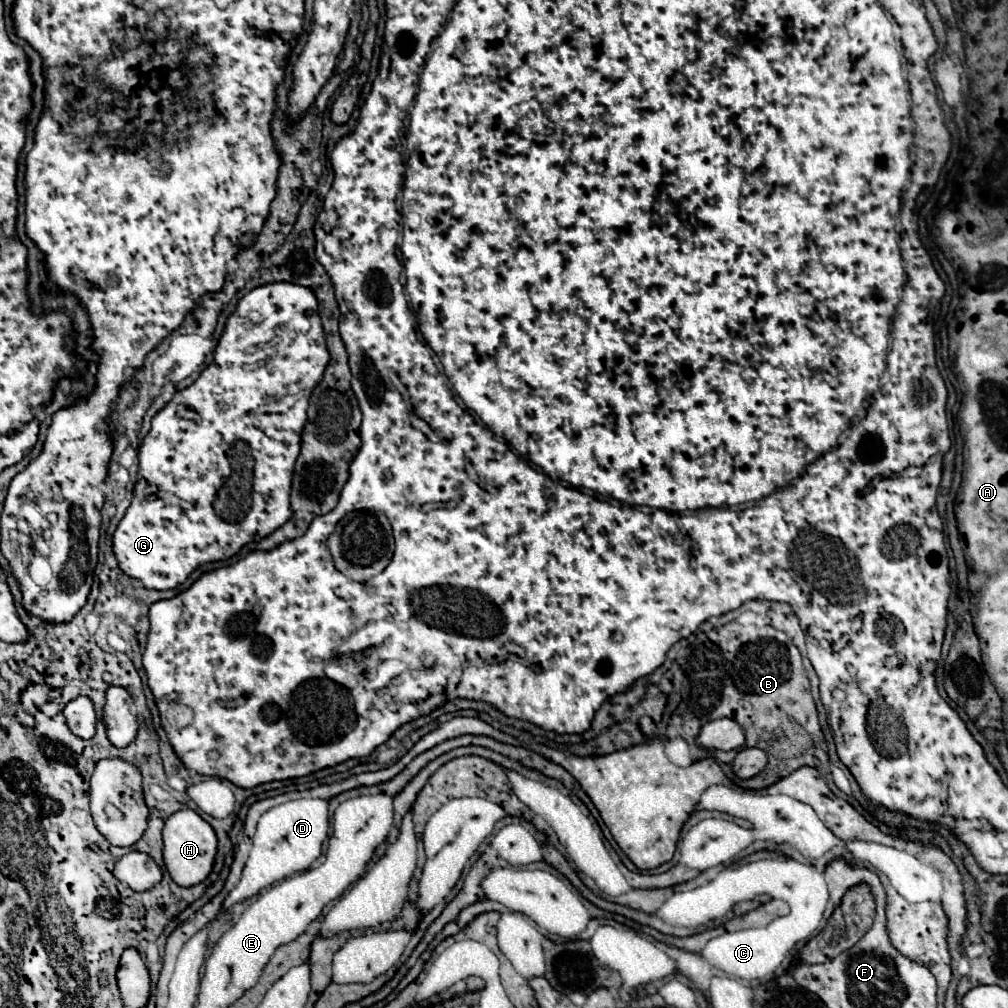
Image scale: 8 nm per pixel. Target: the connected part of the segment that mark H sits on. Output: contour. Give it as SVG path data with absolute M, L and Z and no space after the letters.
M183 808L167 818L163 828L163 844L165 866L179 886L195 886L209 876L217 852L217 836L195 810Z

